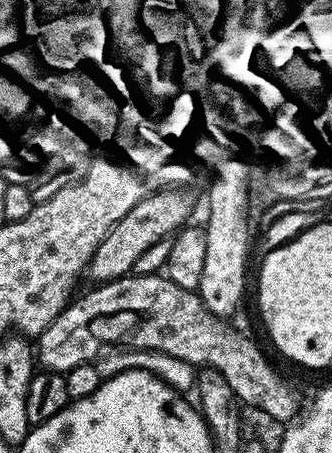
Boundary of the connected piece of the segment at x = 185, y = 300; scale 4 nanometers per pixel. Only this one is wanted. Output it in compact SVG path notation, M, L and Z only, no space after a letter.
M138 273L98 284L90 293L79 297L70 300L60 315L36 338L35 361L42 370L65 374L71 371L71 367L92 362L104 350L101 349L104 345L124 347L129 351L166 353L175 359L183 359L191 366L206 365L216 370L230 385L233 396L242 406L250 405L253 409L262 409L267 416L274 417L280 423L292 422L298 416L296 391L269 366L269 361L261 354L260 347L251 338L244 337L239 330L232 329L228 320L209 313L194 290L179 287L179 283L164 275Z

